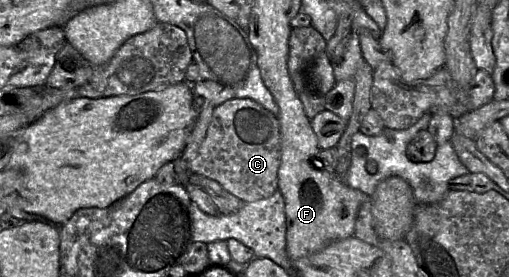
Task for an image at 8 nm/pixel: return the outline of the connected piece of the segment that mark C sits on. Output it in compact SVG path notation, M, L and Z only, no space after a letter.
M232 98L214 108L190 172L218 182L243 202L270 197L278 189L280 126L277 116L250 98Z

